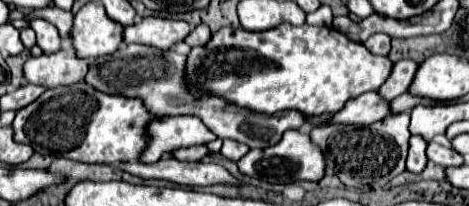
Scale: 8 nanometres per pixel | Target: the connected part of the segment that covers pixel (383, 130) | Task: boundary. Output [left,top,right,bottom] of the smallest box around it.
[310,113,408,189]

